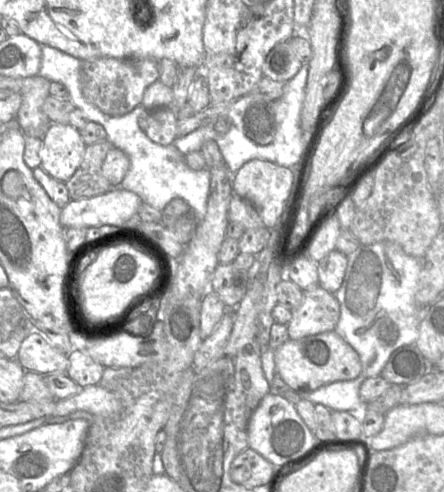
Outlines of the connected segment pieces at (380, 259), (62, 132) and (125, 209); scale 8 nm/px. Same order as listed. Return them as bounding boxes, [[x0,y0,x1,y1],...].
[[298,241,428,412],[41,123,85,183],[60,187,141,229]]

